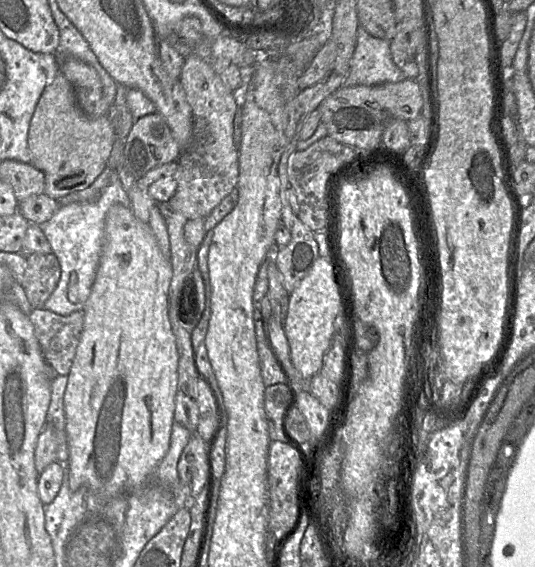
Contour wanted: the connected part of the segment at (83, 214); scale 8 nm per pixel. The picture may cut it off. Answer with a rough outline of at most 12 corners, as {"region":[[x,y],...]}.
{"region":[[117,172],[96,201],[39,224],[60,265],[44,309],[83,310],[105,243],[106,213],[131,207]]}

